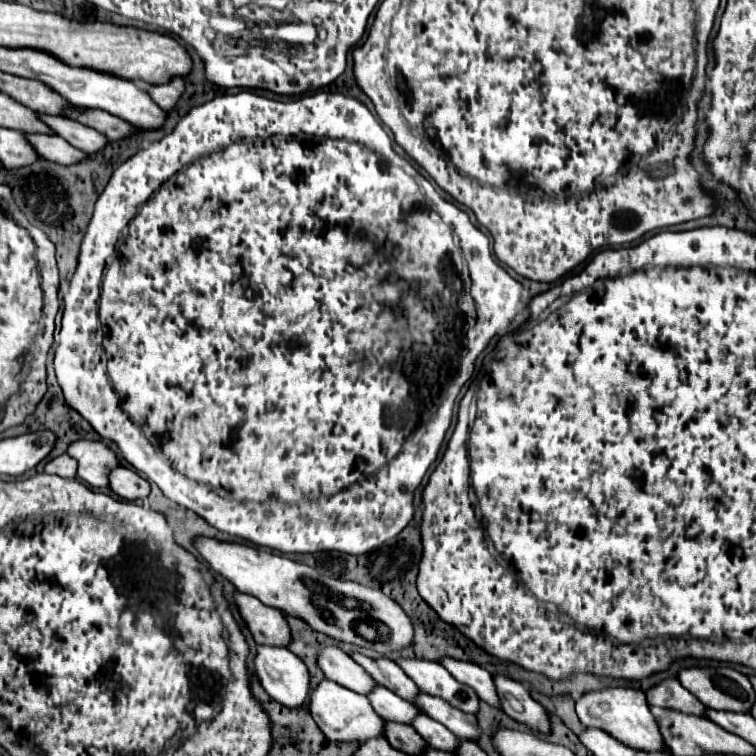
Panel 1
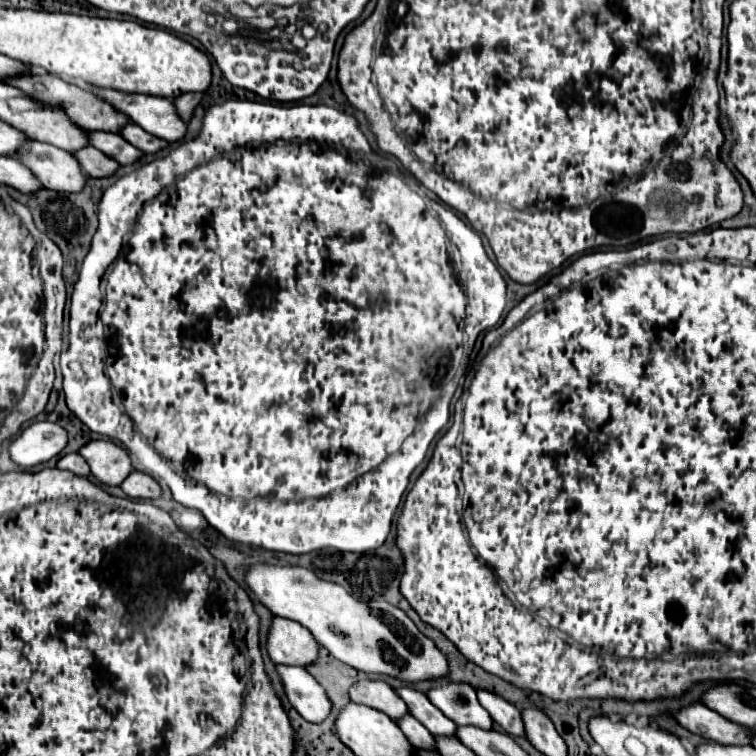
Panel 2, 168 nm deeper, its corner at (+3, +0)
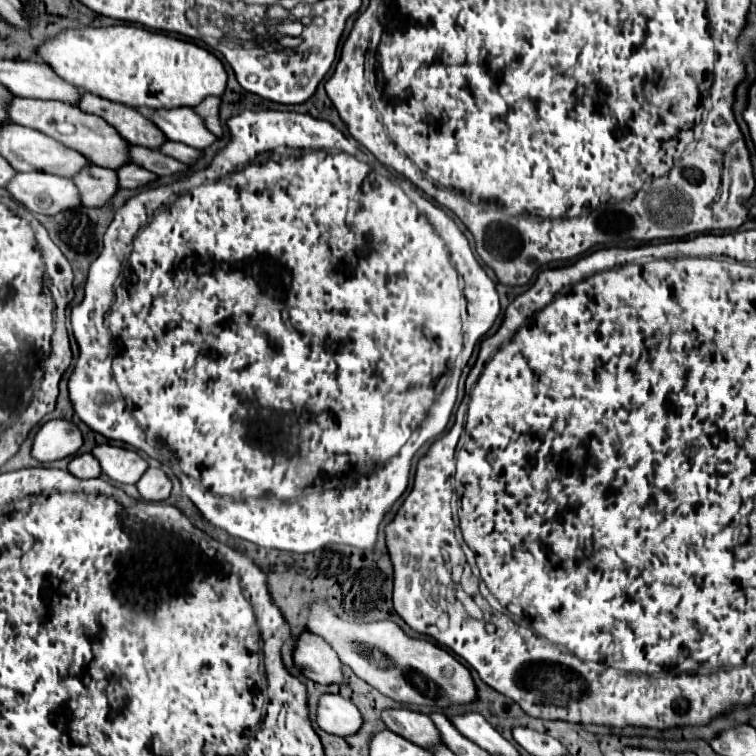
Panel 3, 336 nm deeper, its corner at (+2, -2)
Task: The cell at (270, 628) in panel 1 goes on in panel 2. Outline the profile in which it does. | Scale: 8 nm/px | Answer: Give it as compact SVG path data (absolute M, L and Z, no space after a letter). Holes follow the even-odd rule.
M273 617L267 633L267 653L273 663L309 665L317 657L317 641L299 623L283 617Z

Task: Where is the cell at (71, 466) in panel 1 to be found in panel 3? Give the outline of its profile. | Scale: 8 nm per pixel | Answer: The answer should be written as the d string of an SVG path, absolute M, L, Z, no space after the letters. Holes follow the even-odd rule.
M84 453L84 455L76 455L70 465L68 471L74 473L78 479L90 479L90 477L100 477L102 469L98 459L94 459L92 453Z

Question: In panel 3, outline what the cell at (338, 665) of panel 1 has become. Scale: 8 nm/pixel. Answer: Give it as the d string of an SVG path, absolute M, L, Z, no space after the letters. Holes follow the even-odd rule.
M386 709L382 711L382 719L390 731L414 741L414 745L426 749L426 743L442 743L442 735L438 735L438 729L428 715L410 709Z

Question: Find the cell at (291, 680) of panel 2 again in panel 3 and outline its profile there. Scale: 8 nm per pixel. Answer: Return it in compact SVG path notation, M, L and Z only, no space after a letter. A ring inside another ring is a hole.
M340 695L320 697L320 705L318 705L320 729L338 737L348 737L348 735L356 735L362 729L362 723L364 719L352 701Z

